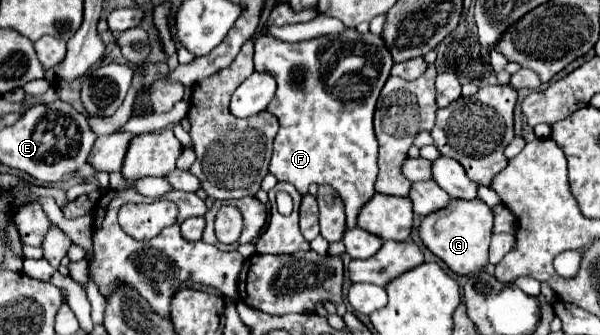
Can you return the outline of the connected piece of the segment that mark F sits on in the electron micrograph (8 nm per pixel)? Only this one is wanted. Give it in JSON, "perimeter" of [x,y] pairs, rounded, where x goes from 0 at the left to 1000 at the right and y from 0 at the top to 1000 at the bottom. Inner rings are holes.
{"perimeter":[[[575,87],[575,99],[568,104],[542,104],[535,116],[505,128],[478,128],[458,110],[435,110],[425,122],[425,212],[445,212],[462,242],[462,278],[445,313],[445,331],[452,331],[465,355],[468,385],[458,409],[458,451],[448,487],[448,516],[458,522],[465,540],[482,540],[485,552],[492,552],[498,576],[512,576],[512,558],[518,546],[545,546],[558,558],[575,606],[582,684],[595,672],[598,618],[612,606],[625,576],[622,546],[628,534],[632,427],[622,391],[622,331],[635,260],[648,230],[652,194],[655,176],[648,152],[642,152],[635,110],[618,99],[598,104],[592,87]],[[582,164],[612,164],[612,182],[605,200],[585,212],[568,188]]]}

